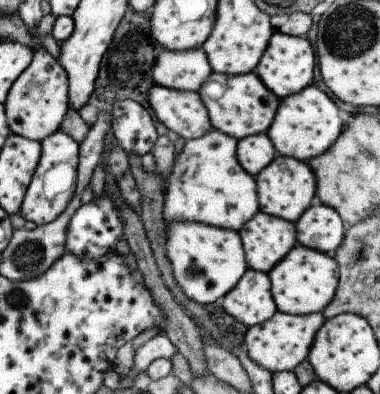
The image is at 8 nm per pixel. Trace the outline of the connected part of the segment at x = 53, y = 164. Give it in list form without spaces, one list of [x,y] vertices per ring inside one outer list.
[[[55,130],[53,134],[43,138],[39,146],[41,155],[19,206],[18,214],[25,221],[43,226],[53,222],[73,197],[77,184],[78,145],[67,134]]]

